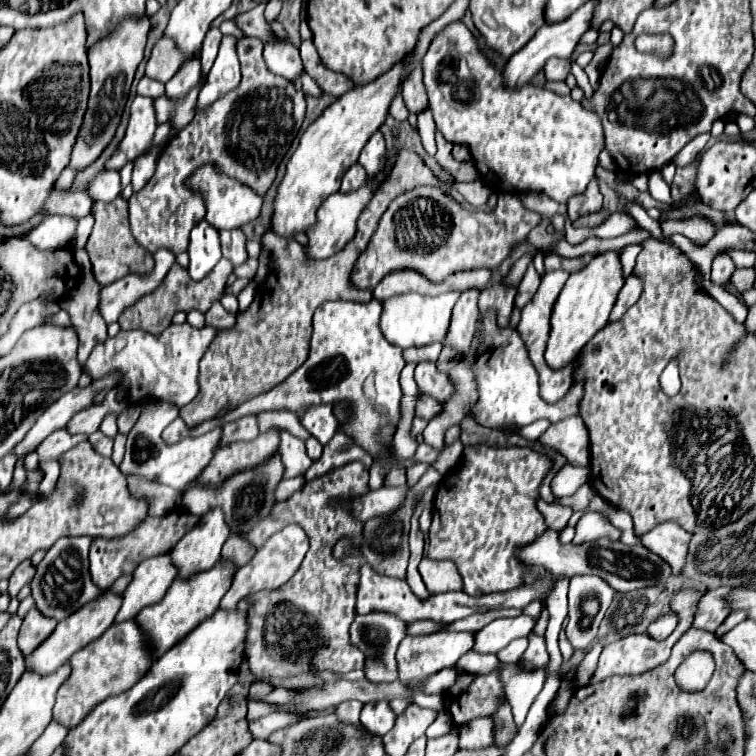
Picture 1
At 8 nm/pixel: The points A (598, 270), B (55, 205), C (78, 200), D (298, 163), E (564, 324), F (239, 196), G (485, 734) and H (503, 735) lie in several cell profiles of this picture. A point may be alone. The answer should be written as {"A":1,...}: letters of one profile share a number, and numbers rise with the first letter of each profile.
{"A":1,"B":2,"C":2,"D":3,"E":1,"F":4,"G":5,"H":6}

